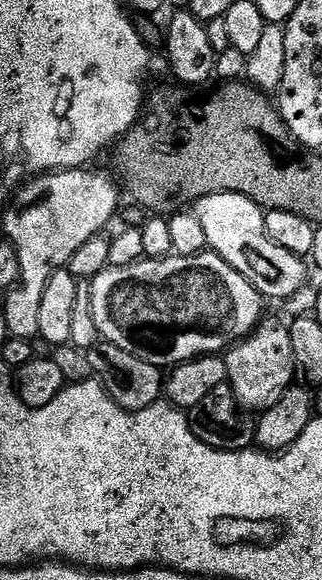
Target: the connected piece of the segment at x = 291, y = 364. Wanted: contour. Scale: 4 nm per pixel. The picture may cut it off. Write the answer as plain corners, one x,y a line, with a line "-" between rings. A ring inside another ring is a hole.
267,322
256,326
253,333
242,342
235,343
226,351
226,385
230,386
235,398
244,411
262,412
273,408
281,396
296,381
295,362
291,348
291,332
279,322

